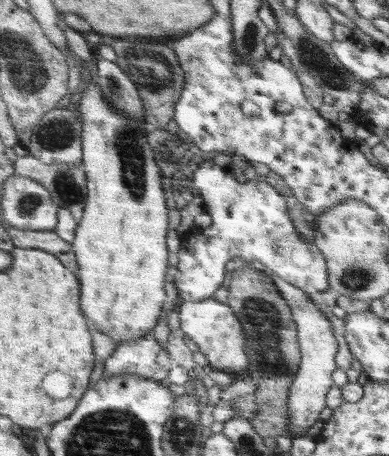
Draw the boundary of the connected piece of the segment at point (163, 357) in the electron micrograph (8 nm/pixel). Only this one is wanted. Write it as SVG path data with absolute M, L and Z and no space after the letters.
M153 334L122 341L104 361L104 377L112 375L138 375L145 379L167 379L171 369L167 355Z

